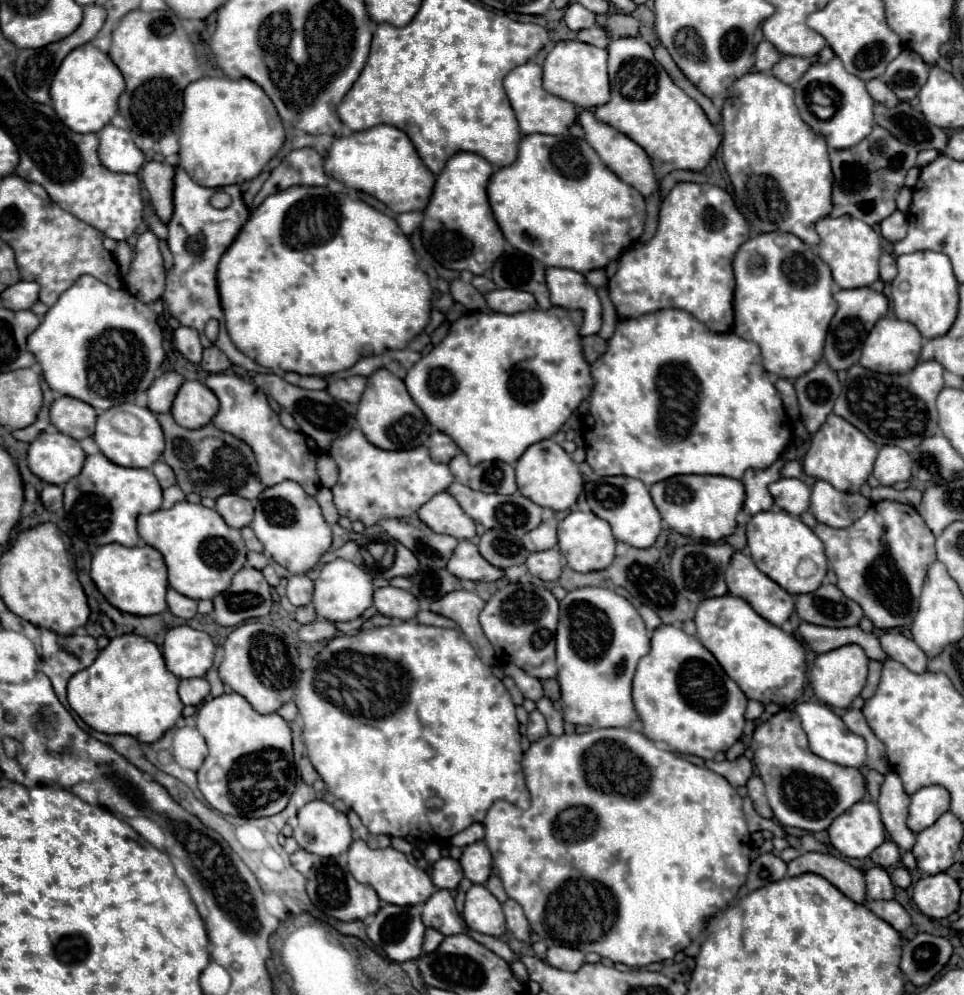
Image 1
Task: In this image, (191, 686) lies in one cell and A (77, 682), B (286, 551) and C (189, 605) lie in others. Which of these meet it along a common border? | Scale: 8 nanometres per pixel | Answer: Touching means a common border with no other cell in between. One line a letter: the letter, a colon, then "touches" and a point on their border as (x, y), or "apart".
A: touches (178, 693)
B: apart
C: apart

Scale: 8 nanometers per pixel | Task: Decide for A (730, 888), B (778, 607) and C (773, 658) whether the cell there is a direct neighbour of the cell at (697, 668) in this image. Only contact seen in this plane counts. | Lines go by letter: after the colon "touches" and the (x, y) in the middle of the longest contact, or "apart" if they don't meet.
A: touches (647, 737)
B: apart
C: touches (721, 667)

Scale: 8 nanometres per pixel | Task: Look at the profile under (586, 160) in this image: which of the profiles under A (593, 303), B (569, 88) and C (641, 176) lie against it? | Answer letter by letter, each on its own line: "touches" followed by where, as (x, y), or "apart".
A: touches (566, 268)
B: apart
C: touches (611, 170)

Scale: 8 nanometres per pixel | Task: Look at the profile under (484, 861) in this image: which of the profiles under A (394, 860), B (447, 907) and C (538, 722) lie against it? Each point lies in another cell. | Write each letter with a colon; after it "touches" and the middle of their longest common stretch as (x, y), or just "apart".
A: apart
B: apart
C: apart

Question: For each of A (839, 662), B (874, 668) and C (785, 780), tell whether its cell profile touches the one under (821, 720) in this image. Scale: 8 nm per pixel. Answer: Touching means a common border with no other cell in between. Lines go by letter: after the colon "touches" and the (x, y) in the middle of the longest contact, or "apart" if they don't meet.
A: touches (828, 706)
B: apart
C: touches (814, 752)

